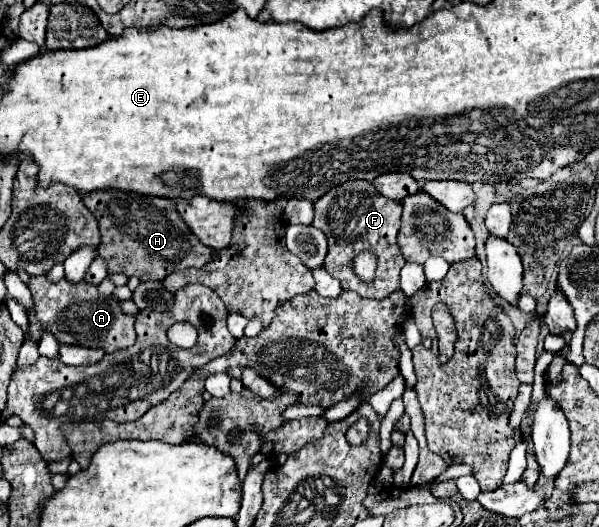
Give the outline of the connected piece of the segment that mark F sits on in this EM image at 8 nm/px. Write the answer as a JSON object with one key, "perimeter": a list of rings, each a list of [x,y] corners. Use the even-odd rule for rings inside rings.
{"perimeter":[[[348,181],[340,187],[330,189],[324,197],[320,197],[314,203],[314,223],[312,223],[318,229],[322,229],[328,237],[328,257],[324,269],[332,277],[340,279],[344,289],[356,291],[360,297],[384,299],[394,291],[398,291],[400,269],[406,265],[406,259],[400,253],[400,247],[396,243],[400,231],[400,217],[402,217],[402,205],[398,201],[386,199],[380,193],[376,193],[370,181]],[[362,251],[374,253],[378,259],[376,275],[370,283],[362,281],[354,273],[352,261]]]}

